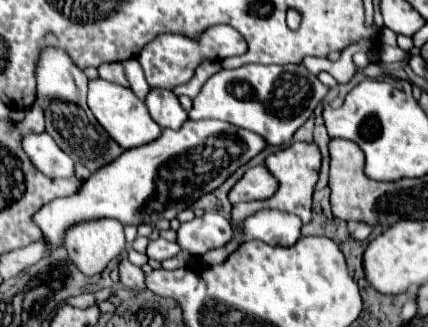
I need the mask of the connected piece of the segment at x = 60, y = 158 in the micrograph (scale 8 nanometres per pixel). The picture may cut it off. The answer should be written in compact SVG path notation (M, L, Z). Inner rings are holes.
M28 133L22 137L22 147L32 165L52 179L74 179L74 161L46 133Z

